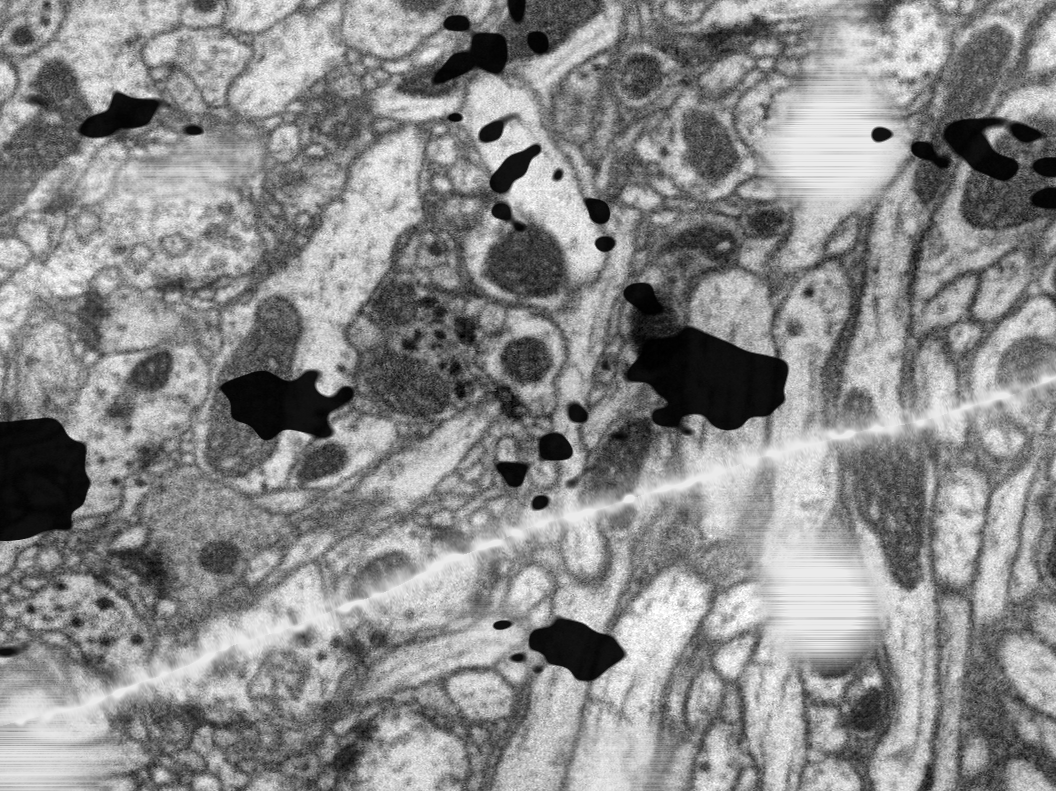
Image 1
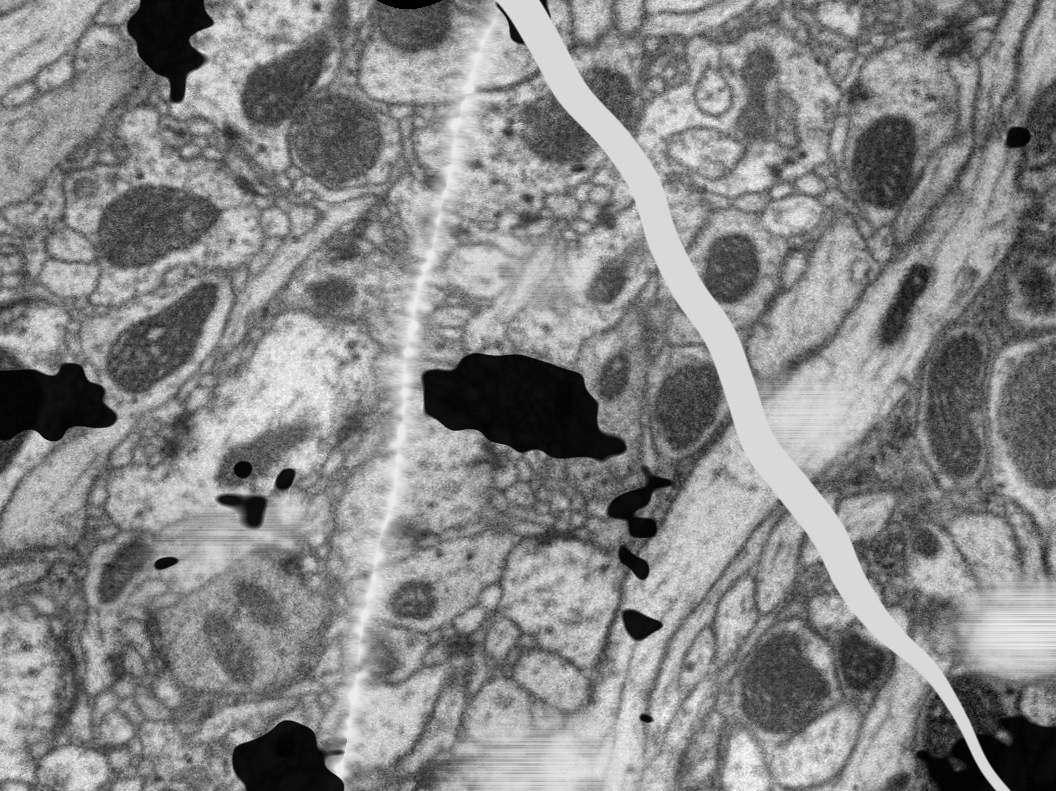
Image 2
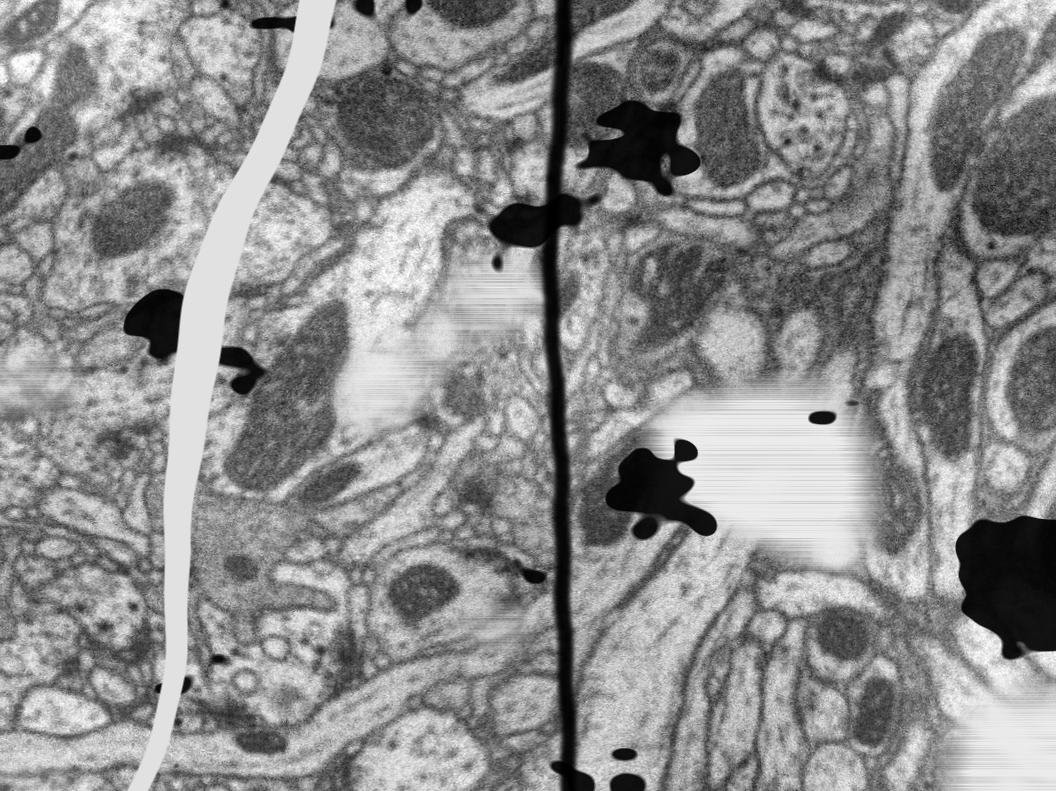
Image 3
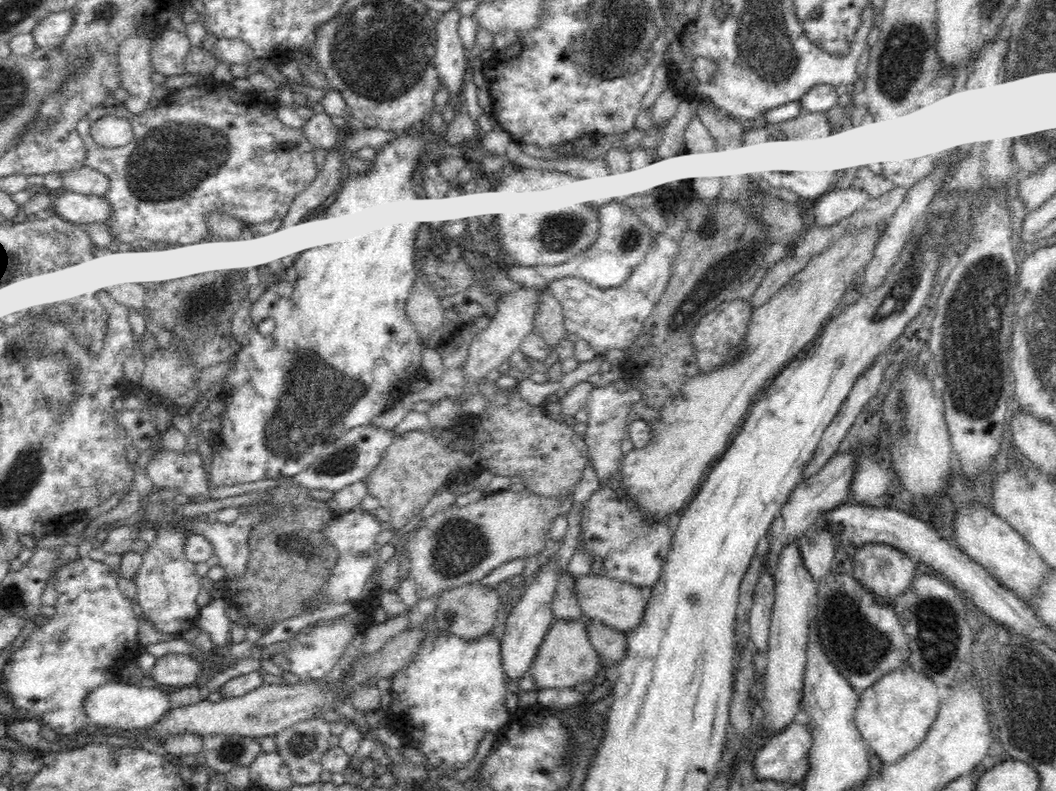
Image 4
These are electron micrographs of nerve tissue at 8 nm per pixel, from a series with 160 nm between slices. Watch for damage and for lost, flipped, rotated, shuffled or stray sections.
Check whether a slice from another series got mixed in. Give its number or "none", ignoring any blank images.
none

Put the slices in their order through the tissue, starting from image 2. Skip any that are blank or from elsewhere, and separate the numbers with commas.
2, 4, 3, 1

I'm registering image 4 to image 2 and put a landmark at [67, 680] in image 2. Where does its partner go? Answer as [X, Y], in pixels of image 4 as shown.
[131, 633]

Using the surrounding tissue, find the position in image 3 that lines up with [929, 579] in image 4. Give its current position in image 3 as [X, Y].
[885, 647]

